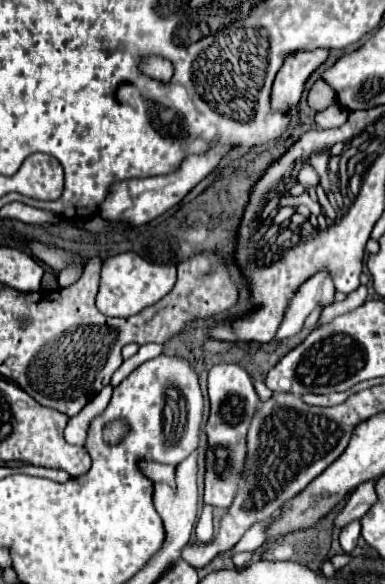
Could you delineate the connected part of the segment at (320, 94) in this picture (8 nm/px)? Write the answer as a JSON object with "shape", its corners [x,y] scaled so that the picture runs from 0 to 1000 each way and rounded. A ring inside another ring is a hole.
{"shape":[[[821,137],[816,147],[805,151],[805,161],[800,161],[800,178],[805,185],[816,188],[847,188],[852,182],[873,178],[873,158],[862,158],[857,144],[847,144],[842,137]]]}

